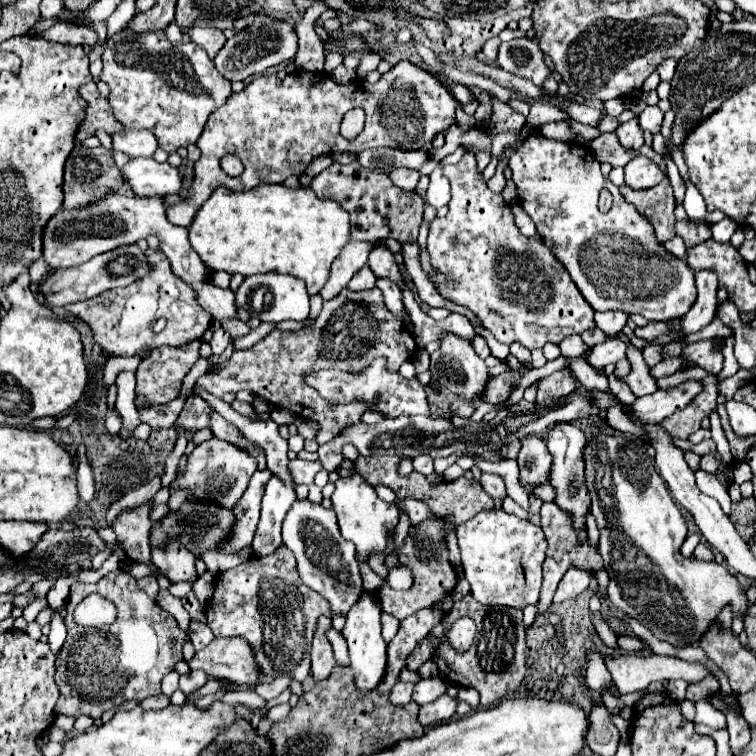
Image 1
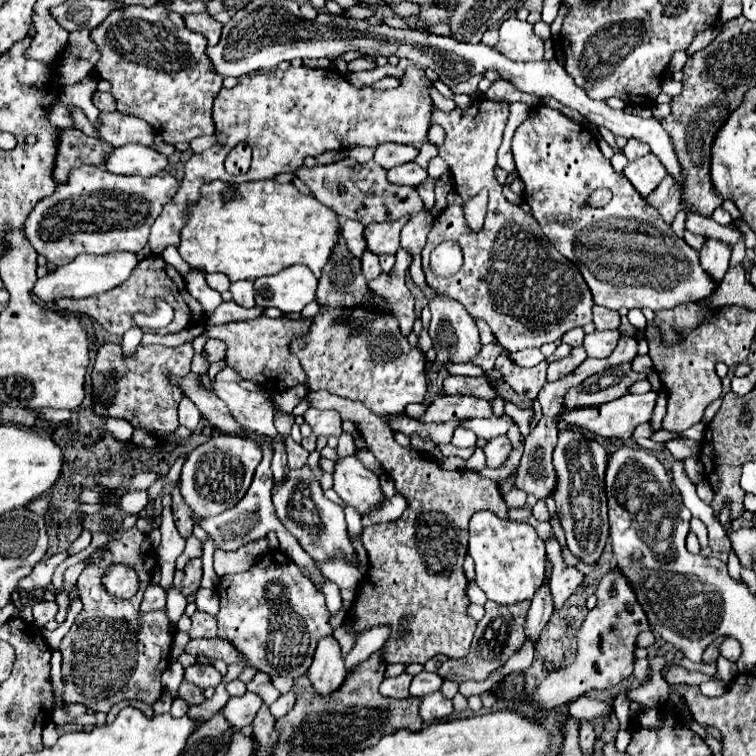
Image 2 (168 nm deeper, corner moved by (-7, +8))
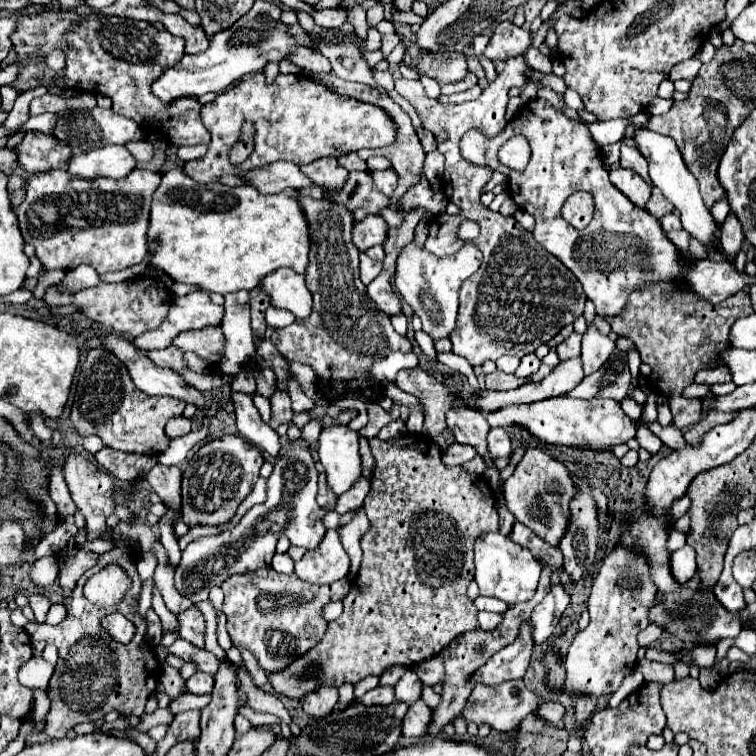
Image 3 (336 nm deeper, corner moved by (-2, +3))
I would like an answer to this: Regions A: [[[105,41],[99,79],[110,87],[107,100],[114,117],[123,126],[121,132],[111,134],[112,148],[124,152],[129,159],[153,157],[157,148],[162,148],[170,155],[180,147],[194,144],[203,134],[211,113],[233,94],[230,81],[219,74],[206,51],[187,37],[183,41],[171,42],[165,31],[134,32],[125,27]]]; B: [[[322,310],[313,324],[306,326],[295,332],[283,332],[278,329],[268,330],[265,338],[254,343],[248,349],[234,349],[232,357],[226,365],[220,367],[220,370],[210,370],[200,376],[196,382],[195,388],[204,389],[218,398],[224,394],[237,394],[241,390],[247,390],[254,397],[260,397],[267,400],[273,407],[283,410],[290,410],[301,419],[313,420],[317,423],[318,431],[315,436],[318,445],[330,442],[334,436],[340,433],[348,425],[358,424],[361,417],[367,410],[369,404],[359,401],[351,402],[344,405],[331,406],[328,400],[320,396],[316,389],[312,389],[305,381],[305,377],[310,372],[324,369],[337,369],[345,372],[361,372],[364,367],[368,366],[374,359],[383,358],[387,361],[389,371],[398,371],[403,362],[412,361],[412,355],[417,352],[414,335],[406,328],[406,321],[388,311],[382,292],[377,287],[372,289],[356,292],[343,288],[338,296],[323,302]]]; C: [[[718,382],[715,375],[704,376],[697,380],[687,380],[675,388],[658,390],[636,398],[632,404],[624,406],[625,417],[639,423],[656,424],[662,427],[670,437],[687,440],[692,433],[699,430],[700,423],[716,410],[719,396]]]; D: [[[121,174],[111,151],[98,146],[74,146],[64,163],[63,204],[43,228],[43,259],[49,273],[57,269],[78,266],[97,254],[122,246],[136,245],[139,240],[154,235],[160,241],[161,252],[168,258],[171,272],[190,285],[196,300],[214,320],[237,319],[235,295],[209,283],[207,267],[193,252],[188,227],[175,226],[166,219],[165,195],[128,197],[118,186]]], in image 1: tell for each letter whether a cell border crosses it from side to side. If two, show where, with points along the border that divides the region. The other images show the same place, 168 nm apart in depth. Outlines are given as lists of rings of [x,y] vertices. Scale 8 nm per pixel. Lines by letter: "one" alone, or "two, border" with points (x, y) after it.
A: two, border (123, 129), (147, 129), (155, 137), (159, 147)
B: one
C: two, border (698, 381), (702, 384), (702, 387), (690, 402), (682, 409), (668, 415), (659, 425)
D: two, border (120, 190), (108, 190), (97, 199), (83, 206), (76, 206), (70, 209), (62, 208)

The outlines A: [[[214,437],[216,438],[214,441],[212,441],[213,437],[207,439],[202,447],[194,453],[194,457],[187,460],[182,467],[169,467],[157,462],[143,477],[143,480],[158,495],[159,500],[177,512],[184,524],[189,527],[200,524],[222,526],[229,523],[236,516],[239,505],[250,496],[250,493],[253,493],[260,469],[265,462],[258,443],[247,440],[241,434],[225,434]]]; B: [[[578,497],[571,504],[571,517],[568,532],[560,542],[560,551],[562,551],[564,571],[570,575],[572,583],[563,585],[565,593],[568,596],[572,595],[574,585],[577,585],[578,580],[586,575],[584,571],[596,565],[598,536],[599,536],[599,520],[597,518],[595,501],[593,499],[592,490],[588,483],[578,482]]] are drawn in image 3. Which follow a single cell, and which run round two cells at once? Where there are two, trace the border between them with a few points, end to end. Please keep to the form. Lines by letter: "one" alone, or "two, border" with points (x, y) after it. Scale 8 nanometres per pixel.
A: two, border (182, 467), (180, 490), (179, 512)
B: one

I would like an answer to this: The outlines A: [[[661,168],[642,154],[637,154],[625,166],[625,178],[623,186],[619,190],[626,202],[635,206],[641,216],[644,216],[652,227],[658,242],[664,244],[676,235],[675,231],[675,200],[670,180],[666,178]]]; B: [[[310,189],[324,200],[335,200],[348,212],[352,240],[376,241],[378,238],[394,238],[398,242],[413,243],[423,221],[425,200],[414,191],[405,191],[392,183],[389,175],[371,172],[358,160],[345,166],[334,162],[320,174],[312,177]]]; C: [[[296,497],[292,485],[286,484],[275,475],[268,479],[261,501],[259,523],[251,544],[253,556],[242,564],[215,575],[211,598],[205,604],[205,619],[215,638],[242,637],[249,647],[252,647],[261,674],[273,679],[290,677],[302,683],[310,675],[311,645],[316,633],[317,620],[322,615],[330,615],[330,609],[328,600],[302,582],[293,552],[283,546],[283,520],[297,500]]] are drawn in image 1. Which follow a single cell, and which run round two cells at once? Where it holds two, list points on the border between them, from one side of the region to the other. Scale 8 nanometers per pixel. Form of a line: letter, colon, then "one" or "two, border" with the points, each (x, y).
A: two, border (665, 177), (653, 186), (645, 189), (633, 189), (625, 185)
B: one
C: two, border (282, 545), (267, 555), (253, 555)

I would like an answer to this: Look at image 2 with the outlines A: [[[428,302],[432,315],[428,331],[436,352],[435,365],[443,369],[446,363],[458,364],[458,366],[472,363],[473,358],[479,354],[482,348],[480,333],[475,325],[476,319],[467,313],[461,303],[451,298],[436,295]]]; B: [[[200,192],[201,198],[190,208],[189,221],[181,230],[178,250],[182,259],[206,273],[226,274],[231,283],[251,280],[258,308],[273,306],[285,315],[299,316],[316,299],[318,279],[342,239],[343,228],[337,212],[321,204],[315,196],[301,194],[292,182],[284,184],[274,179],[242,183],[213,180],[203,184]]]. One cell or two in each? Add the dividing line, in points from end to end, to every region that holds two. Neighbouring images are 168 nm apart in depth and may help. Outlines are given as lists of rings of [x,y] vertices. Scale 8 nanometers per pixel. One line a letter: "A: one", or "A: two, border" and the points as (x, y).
A: one
B: two, border (317, 279), (306, 266), (295, 263), (276, 273), (260, 276), (253, 281)

